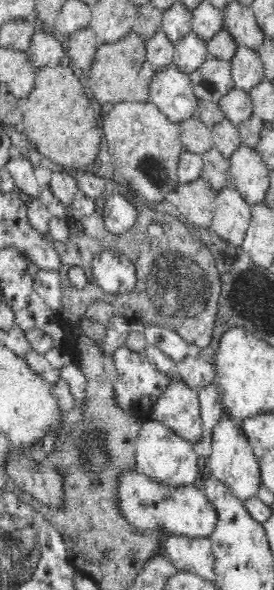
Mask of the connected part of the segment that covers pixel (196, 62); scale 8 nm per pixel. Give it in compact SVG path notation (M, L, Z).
M194 32L182 36L172 44L174 46L173 62L179 66L182 72L188 75L196 71L210 58L207 54L205 40Z

